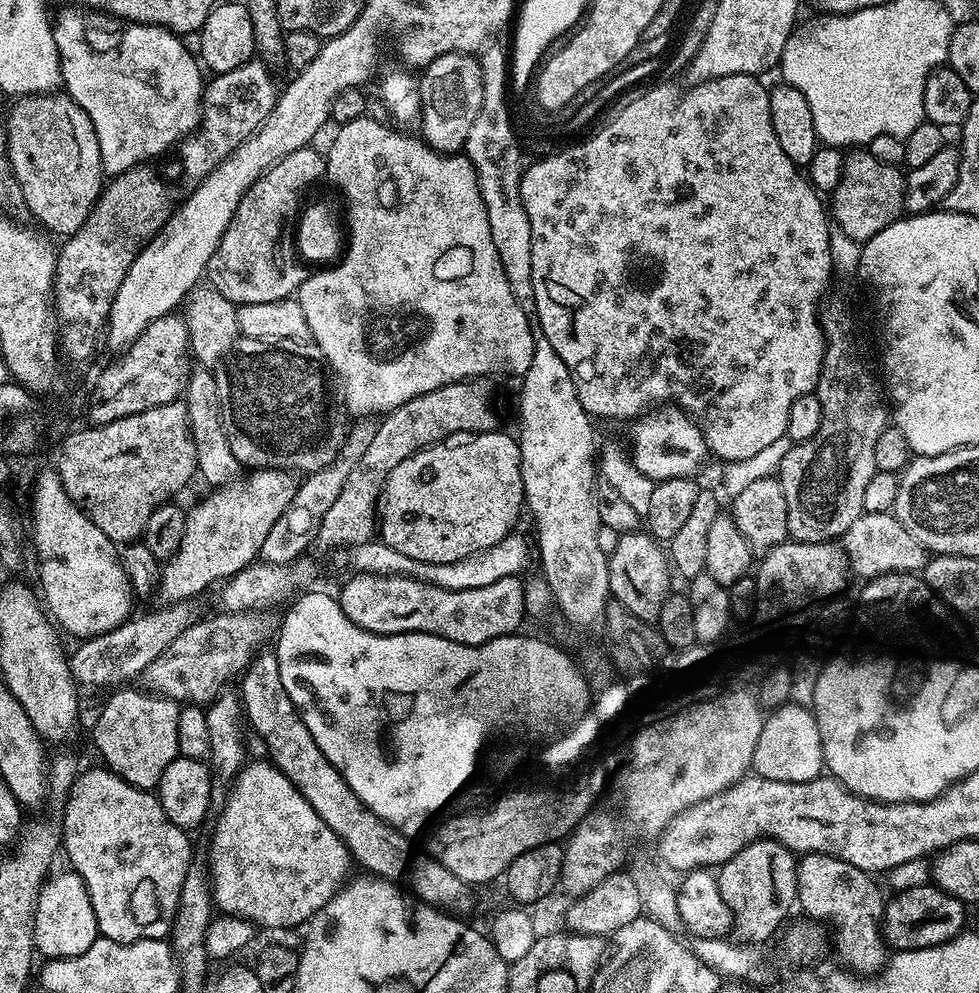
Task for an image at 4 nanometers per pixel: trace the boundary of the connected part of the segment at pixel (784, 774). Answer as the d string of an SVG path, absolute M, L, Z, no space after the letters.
M797 702L773 708L765 715L764 729L758 734L758 746L754 746L751 771L757 776L774 782L810 782L821 779L824 767L822 734L818 734L818 722L811 707L804 708Z

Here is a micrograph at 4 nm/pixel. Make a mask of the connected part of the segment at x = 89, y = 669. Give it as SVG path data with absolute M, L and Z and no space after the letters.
M195 599L180 600L176 604L160 606L157 612L148 612L145 616L135 615L119 624L114 630L110 630L101 636L89 636L83 641L84 644L75 653L70 656L70 667L72 669L72 679L77 685L94 684L98 688L106 684L116 684L123 682L132 682L136 676L139 677L186 630L197 620L201 619L202 612L196 609L197 601Z

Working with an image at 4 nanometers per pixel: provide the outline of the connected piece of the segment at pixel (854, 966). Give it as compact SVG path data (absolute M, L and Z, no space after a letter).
M805 852L796 862L796 899L799 907L804 907L803 915L817 922L830 920L836 924L836 948L845 960L847 967L860 974L874 974L886 962L886 945L882 925L884 922L884 905L886 896L880 893L869 873L858 870L858 866L850 866L837 856L825 852Z

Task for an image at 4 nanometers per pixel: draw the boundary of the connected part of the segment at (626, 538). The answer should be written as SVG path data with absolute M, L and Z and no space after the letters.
M647 530L626 532L617 540L620 541L607 553L611 599L617 600L621 604L619 607L630 615L647 622L659 621L662 606L674 588L670 575L670 557L665 545Z

